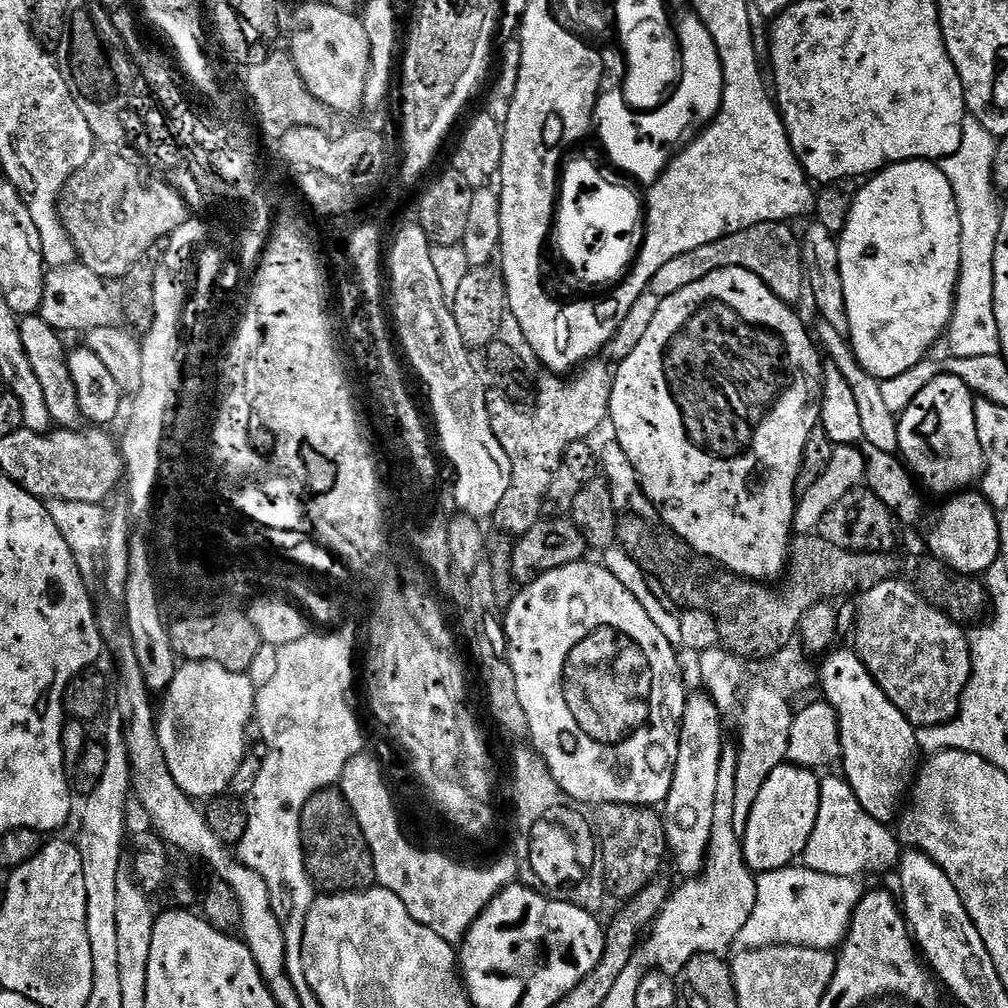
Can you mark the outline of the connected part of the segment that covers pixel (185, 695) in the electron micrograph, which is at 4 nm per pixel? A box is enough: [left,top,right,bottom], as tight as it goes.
[156,660,257,802]

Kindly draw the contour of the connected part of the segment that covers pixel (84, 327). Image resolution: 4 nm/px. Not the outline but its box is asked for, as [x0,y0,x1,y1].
[38,262,123,334]

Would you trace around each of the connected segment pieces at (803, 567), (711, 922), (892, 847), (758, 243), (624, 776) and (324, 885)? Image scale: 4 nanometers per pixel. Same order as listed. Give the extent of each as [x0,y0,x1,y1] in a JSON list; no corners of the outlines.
[[616,514,898,662],[642,750,756,978],[802,776,902,878],[648,222,804,306],[503,562,688,806],[300,787,377,894]]

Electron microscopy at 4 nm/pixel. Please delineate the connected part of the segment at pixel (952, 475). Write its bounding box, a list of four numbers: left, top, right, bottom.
[899,374,985,498]

